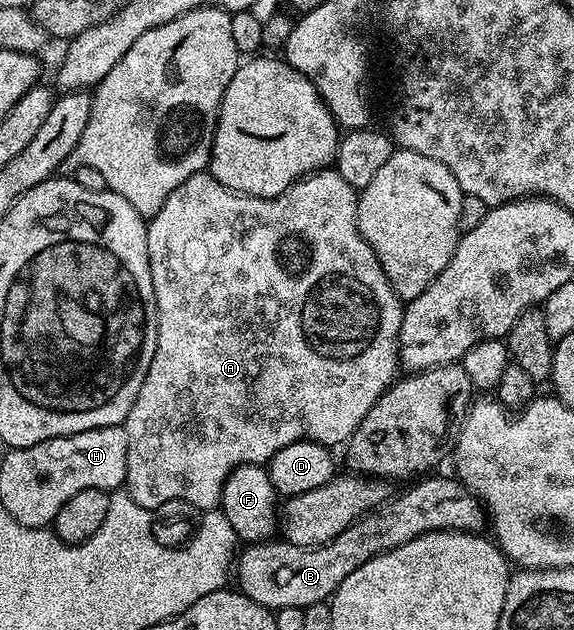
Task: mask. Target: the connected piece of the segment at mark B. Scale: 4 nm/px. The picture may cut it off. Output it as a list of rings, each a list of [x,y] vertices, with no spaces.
[[[436,476],[421,477],[409,485],[413,485],[409,490],[404,490],[401,494],[393,493],[387,502],[383,502],[368,514],[357,518],[354,524],[347,526],[325,546],[295,546],[283,540],[253,542],[245,545],[234,559],[234,582],[235,578],[237,582],[235,585],[247,598],[267,606],[273,612],[282,609],[283,606],[303,608],[310,604],[328,602],[342,584],[342,580],[346,580],[346,576],[350,576],[350,572],[354,572],[354,568],[362,568],[362,564],[366,564],[366,560],[398,548],[418,536],[439,530],[483,531],[483,526],[484,529],[486,526],[486,511],[480,505],[480,499],[475,498],[455,477],[432,477]]]

